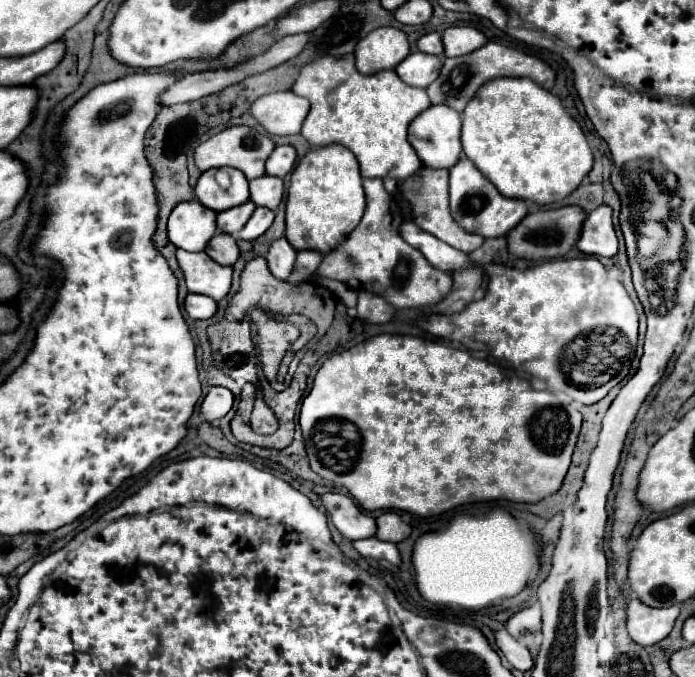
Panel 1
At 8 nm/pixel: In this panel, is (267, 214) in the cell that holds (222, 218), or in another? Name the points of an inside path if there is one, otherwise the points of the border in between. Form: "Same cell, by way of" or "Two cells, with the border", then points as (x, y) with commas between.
Two cells, with the border (237, 235), (247, 224), (256, 207)

